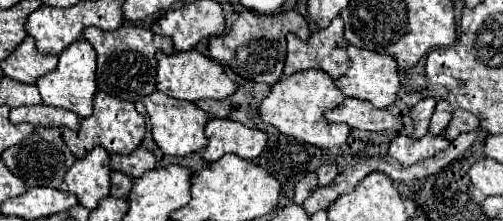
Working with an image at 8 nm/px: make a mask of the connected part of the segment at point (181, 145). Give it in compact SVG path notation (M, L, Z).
M155 91L155 93L151 93L143 99L143 105L145 105L149 121L151 121L153 139L165 155L183 157L183 155L199 151L207 145L207 137L205 137L205 131L203 131L205 123L207 123L207 113L203 109L199 109L193 101L173 99L169 95L161 93L161 91Z

